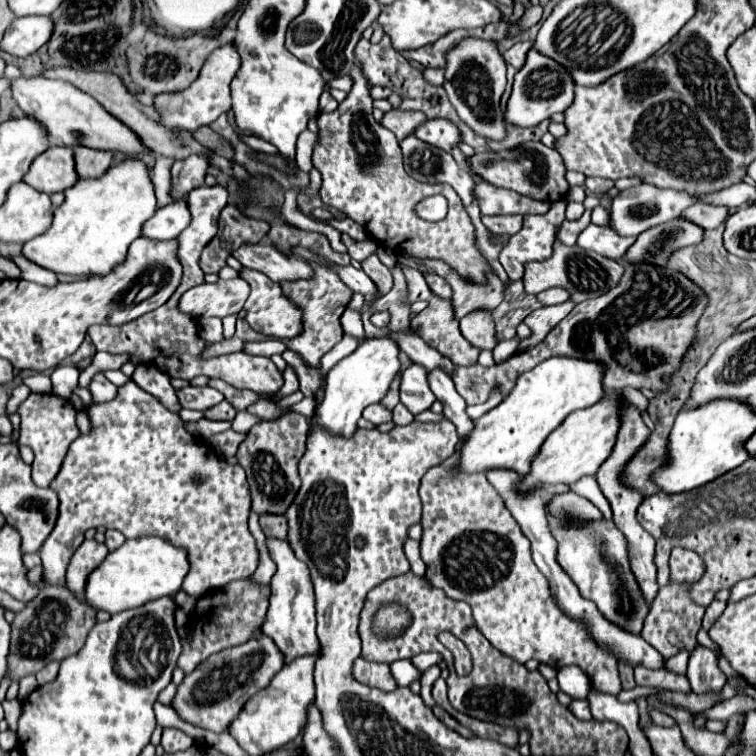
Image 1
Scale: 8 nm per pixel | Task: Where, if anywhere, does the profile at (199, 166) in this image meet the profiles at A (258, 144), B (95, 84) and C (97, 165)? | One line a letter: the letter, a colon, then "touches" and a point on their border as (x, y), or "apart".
A: apart
B: touches (193, 153)
C: apart

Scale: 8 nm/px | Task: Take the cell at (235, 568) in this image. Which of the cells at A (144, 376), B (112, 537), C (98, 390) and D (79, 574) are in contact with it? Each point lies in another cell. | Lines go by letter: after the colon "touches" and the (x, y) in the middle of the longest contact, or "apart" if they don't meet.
A: touches (153, 396)
B: touches (118, 531)
C: touches (107, 401)
D: touches (69, 562)

